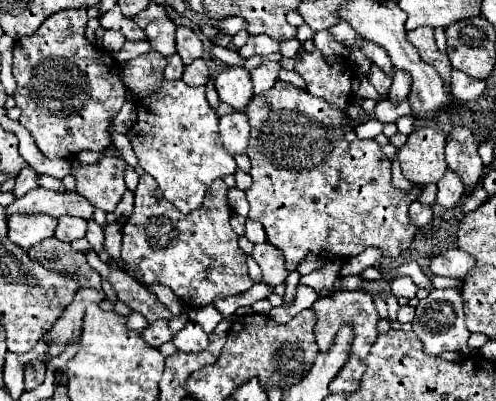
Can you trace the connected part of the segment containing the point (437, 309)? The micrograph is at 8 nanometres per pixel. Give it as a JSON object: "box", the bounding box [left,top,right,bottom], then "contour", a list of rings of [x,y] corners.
{"box":[413,288,469,356],"contour":[[[433,288],[429,292],[427,298],[419,300],[417,306],[417,314],[413,320],[413,332],[421,338],[421,342],[425,344],[425,352],[439,356],[445,350],[457,350],[463,352],[467,350],[467,340],[469,340],[469,330],[465,326],[465,310],[463,310],[465,302],[461,296],[461,290],[457,288]]]}

